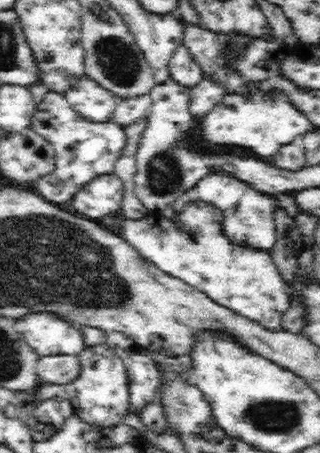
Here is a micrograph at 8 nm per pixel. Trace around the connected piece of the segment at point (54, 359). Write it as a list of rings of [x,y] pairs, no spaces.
[[[57,354],[40,356],[37,363],[37,374],[45,383],[65,385],[80,374],[80,356],[69,354]]]

